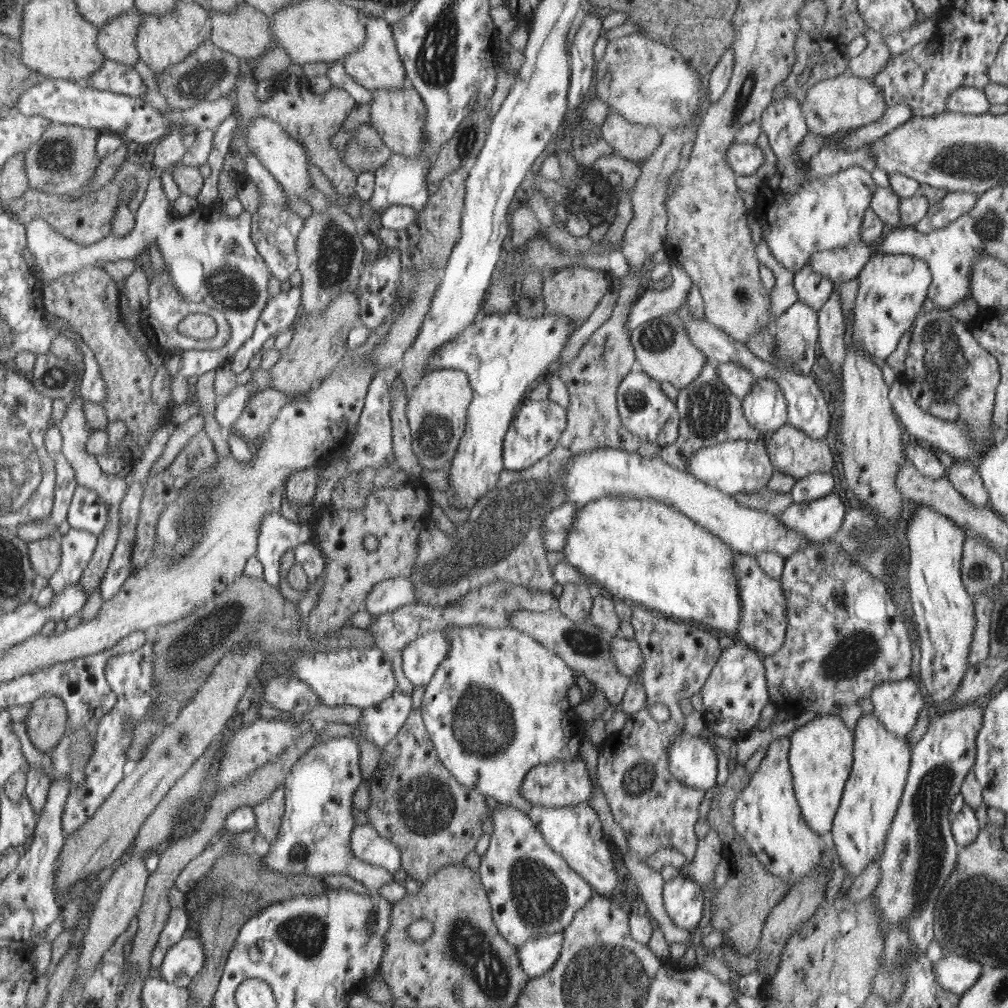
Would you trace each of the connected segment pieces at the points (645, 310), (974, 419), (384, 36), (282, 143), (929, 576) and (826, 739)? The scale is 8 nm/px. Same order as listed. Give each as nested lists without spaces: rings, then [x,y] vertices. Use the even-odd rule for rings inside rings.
[[[673,265],[670,273],[674,279],[672,286],[663,291],[646,291],[641,296],[634,306],[630,308],[628,320],[625,321],[625,326],[629,330],[634,330],[637,326],[643,325],[644,322],[652,321],[654,318],[659,318],[661,315],[679,311],[682,306],[686,306],[688,299],[688,290],[693,287],[695,280],[687,274],[684,269],[677,265]]]
[[[934,307],[930,312],[918,315],[916,321],[913,322],[914,332],[905,360],[904,385],[909,387],[911,397],[922,410],[942,420],[959,420],[967,424],[975,440],[985,440],[985,438],[991,438],[991,418],[993,418],[995,394],[1001,375],[996,357],[980,346],[980,343],[972,336],[971,328],[972,324],[957,320],[941,308]]]
[[[363,13],[363,18],[366,21],[368,40],[351,56],[342,60],[345,71],[352,77],[352,80],[372,91],[378,89],[393,91],[410,85],[403,59],[398,51],[398,44],[395,43],[391,24],[382,17],[372,17],[367,13]]]
[[[257,116],[247,126],[247,146],[272,173],[282,189],[286,192],[292,192],[296,196],[304,197],[306,200],[306,189],[313,184],[311,174],[308,172],[308,157],[304,146],[293,139],[287,131],[284,131],[280,123],[274,122],[268,117]]]
[[[926,504],[918,505],[907,521],[906,540],[908,540],[909,553],[906,554],[908,562],[906,570],[908,570],[913,618],[917,622],[919,632],[920,680],[928,696],[934,700],[935,706],[940,706],[955,693],[964,673],[970,668],[967,660],[975,629],[974,605],[961,579],[963,544],[969,533]]]
[[[838,714],[813,715],[803,718],[789,737],[789,764],[793,777],[793,788],[806,824],[818,835],[830,832],[853,765],[854,733],[850,731]]]

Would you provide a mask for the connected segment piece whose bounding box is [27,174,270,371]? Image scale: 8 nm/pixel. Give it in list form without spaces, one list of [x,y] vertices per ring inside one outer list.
[[[157,174],[149,181],[146,195],[135,213],[135,225],[132,233],[124,237],[116,237],[110,234],[106,238],[102,238],[99,242],[90,246],[82,247],[78,243],[74,243],[70,239],[56,233],[51,227],[51,223],[45,221],[44,218],[35,218],[28,225],[28,250],[34,257],[34,268],[40,272],[42,283],[48,285],[54,280],[71,273],[82,271],[86,267],[103,267],[110,262],[122,261],[125,259],[140,259],[141,255],[149,253],[149,247],[155,245],[164,258],[166,271],[170,279],[174,282],[174,286],[178,288],[179,294],[185,298],[191,299],[192,302],[200,302],[210,307],[215,307],[217,311],[223,312],[227,316],[227,323],[231,327],[231,337],[228,342],[218,349],[210,349],[210,352],[196,352],[196,364],[204,362],[204,368],[210,371],[210,368],[216,368],[214,364],[224,364],[224,356],[230,358],[235,356],[236,352],[253,336],[255,326],[258,325],[258,318],[261,318],[267,307],[268,301],[268,268],[262,260],[262,256],[256,251],[256,246],[251,240],[251,214],[242,211],[238,216],[229,217],[223,209],[223,205],[211,203],[203,205],[198,210],[189,215],[179,218],[173,217],[171,214],[172,202],[170,202],[162,191],[160,183],[160,174]]]

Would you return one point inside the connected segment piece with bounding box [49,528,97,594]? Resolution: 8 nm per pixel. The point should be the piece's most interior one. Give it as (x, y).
(77, 546)

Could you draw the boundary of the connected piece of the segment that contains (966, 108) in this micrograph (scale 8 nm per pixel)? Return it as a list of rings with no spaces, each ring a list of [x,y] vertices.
[[[960,87],[947,96],[946,111],[960,114],[984,114],[992,104],[983,89],[976,87]]]

